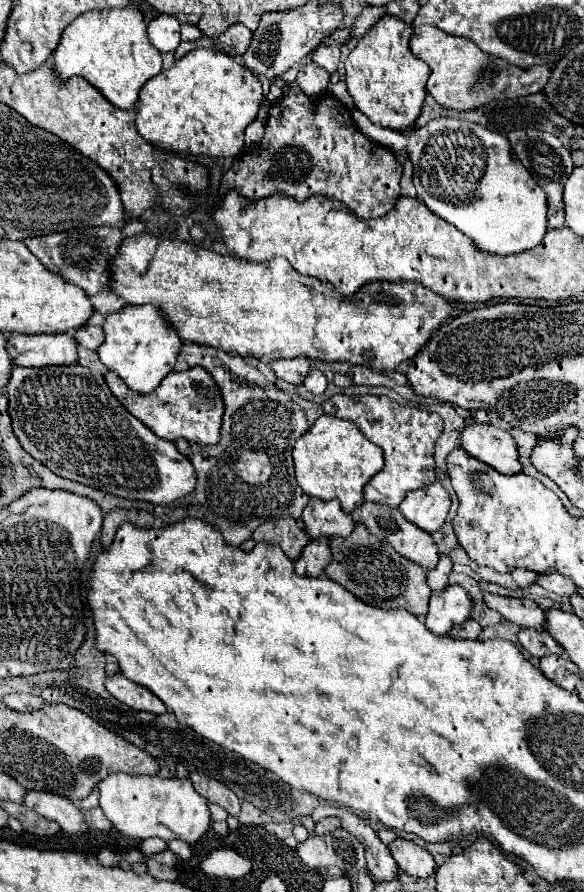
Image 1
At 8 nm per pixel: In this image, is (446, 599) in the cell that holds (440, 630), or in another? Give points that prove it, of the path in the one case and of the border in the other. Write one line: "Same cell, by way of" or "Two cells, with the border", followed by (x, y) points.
Same cell, by way of (446, 614)

